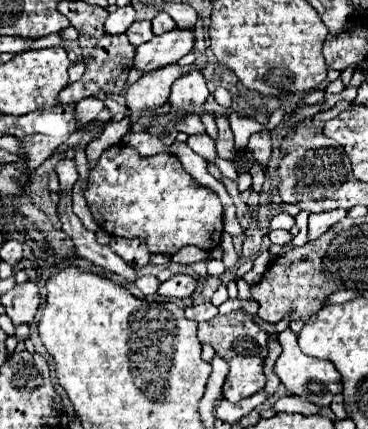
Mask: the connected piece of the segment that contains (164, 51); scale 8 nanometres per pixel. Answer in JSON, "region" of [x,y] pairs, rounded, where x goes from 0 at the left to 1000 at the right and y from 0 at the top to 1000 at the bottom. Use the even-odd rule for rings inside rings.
{"region":[[[486,65],[416,84],[405,98],[383,103],[367,126],[367,154],[389,168],[410,168],[421,159],[454,154],[481,145],[492,131],[514,126],[530,98],[530,70],[524,65]]]}

